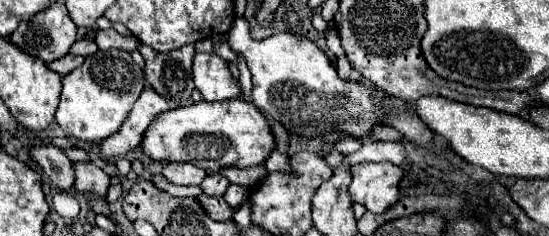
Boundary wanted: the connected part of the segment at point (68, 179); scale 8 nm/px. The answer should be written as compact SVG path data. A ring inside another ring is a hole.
M39 144L39 146L29 146L29 154L43 168L43 172L51 178L51 184L55 188L67 192L73 186L75 182L73 164L63 154L61 148L53 144Z

